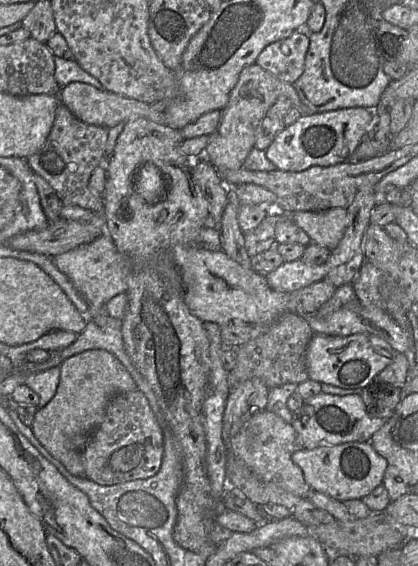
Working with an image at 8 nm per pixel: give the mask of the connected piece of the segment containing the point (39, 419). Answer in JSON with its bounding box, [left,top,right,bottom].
[32,349,137,477]

